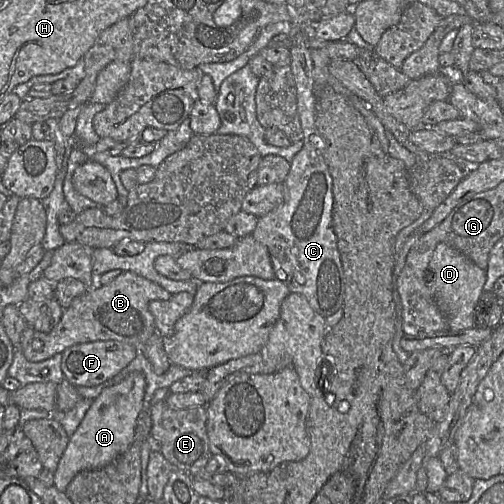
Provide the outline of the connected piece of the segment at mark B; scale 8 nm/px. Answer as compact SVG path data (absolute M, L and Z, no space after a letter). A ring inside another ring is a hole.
M123 271L110 283L106 285L95 284L93 287L89 287L85 293L75 298L71 305L63 310L59 323L50 332L40 332L31 326L27 326L21 335L19 348L15 349L20 349L29 362L38 363L51 358L55 354L62 353L65 349L75 344L99 340L117 340L139 347L157 332L154 317L149 310L149 303L153 300L169 300L171 296L172 294L160 285L133 272ZM34 338L43 342L41 350L35 350L32 347Z

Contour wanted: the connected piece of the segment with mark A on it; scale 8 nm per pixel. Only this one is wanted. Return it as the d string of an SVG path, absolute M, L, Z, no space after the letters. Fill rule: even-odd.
M132 372L118 384L105 388L96 397L68 445L54 472L54 486L62 492L77 473L101 469L127 451L134 439L136 421L143 408L146 379L141 372Z

